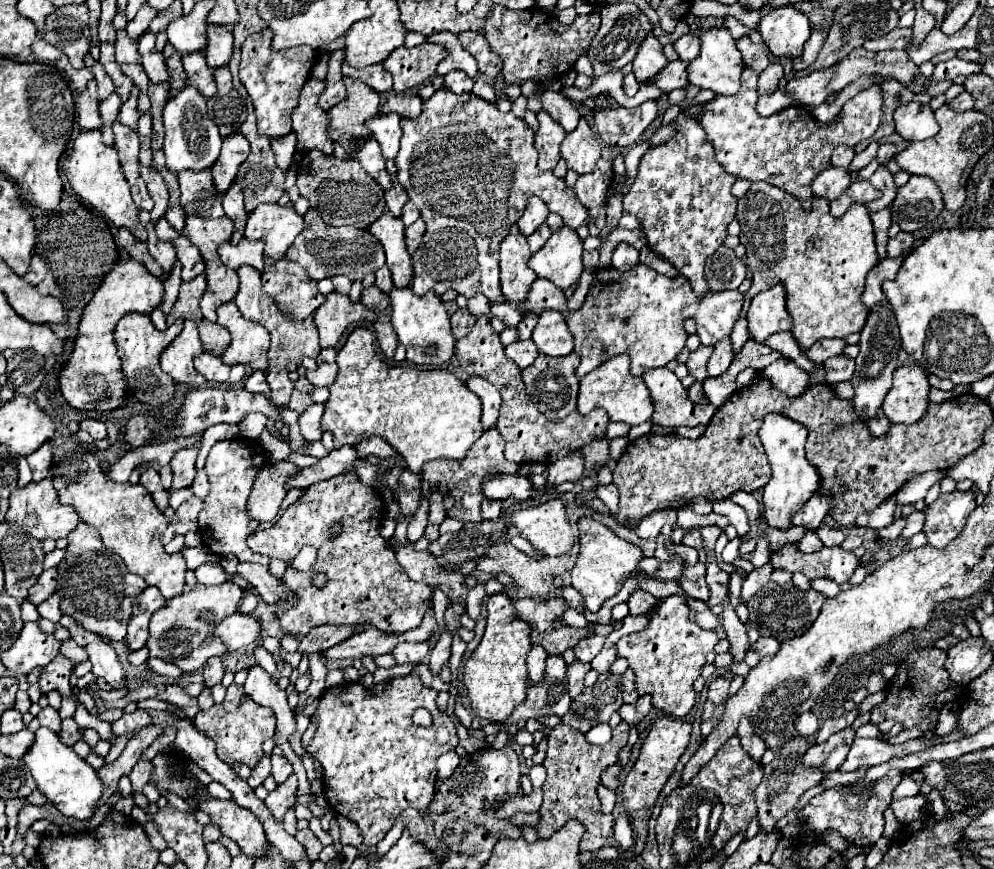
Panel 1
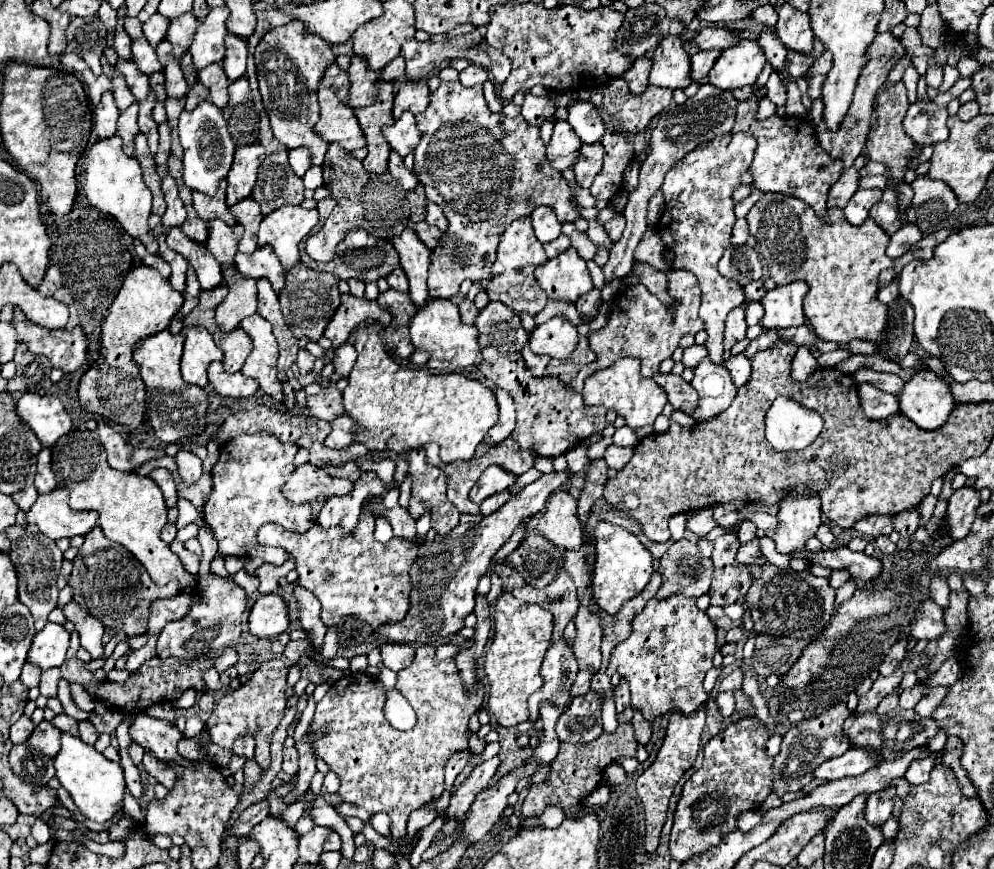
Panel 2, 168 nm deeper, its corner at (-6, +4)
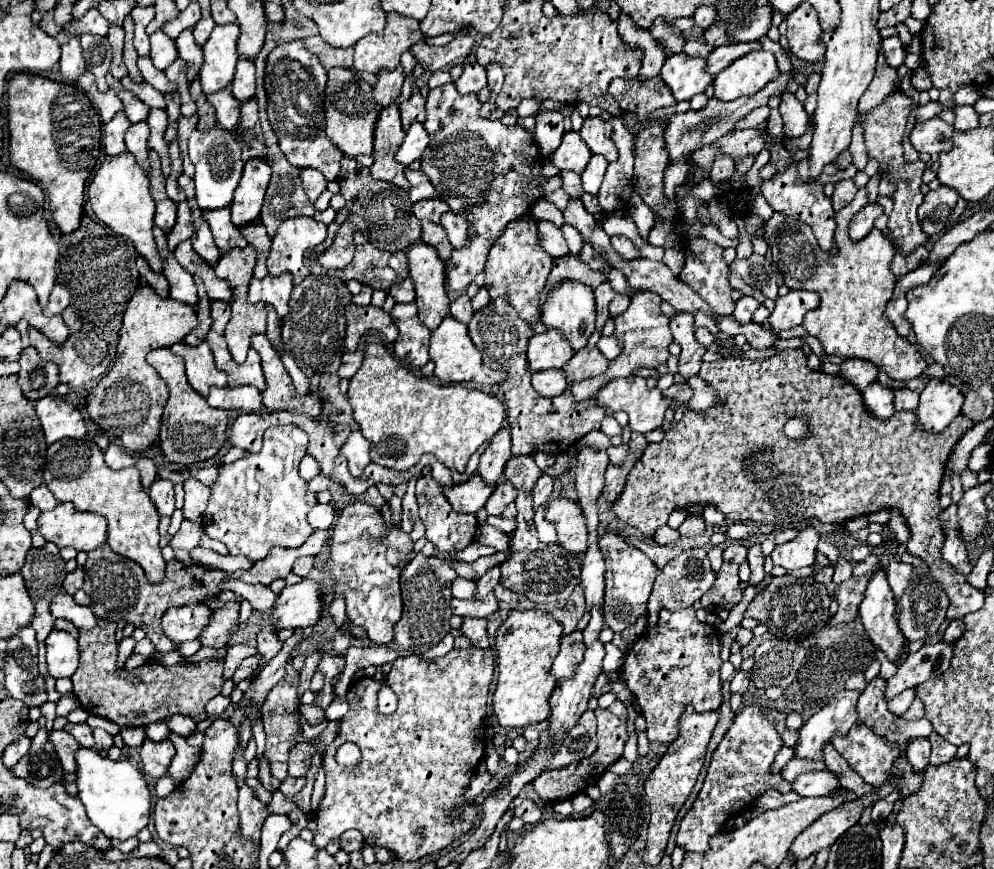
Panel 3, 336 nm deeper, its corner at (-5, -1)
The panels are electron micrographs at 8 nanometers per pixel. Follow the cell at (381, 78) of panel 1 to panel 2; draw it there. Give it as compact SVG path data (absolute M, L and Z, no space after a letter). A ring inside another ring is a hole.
M396 57L394 61L390 61L382 73L384 73L384 81L400 81L404 77L404 69L406 69L406 61L402 57Z

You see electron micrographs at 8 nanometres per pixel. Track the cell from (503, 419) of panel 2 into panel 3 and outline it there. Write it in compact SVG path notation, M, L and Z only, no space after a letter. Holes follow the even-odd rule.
M505 426L491 438L491 444L481 454L479 462L481 478L487 484L497 484L501 480L501 472L509 456L511 456L511 430Z

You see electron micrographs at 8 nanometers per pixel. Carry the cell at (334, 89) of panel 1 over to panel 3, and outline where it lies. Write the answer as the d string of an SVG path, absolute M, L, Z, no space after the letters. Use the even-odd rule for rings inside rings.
M397 66L395 70L387 72L381 70L377 72L377 82L373 84L373 98L379 106L389 106L391 102L397 100L397 96L401 94L401 84L403 84L405 76L403 76L403 68Z

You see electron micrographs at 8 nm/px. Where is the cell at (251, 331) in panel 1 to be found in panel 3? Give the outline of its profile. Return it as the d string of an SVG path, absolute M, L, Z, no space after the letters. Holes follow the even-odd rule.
M253 334L251 346L259 352L263 366L263 376L265 376L265 390L261 390L263 406L267 410L291 410L317 416L321 410L321 400L311 394L303 398L297 396L295 386L291 384L291 376L281 362L281 356L273 352L267 338L263 334Z

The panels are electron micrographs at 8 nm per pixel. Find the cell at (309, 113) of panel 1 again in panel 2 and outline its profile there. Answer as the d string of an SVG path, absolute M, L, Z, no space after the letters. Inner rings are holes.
M346 71L336 77L324 77L320 81L320 121L314 129L326 141L338 143L346 151L356 151L366 145L366 139L354 109L346 103L346 95L350 95L350 79Z

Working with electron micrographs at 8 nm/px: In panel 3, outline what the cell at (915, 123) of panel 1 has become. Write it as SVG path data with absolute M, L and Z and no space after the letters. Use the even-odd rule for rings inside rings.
M935 116L929 120L917 122L909 134L909 140L917 152L939 154L939 152L947 152L949 148L953 148L951 144L953 132L955 132L953 124L947 124L939 116Z

